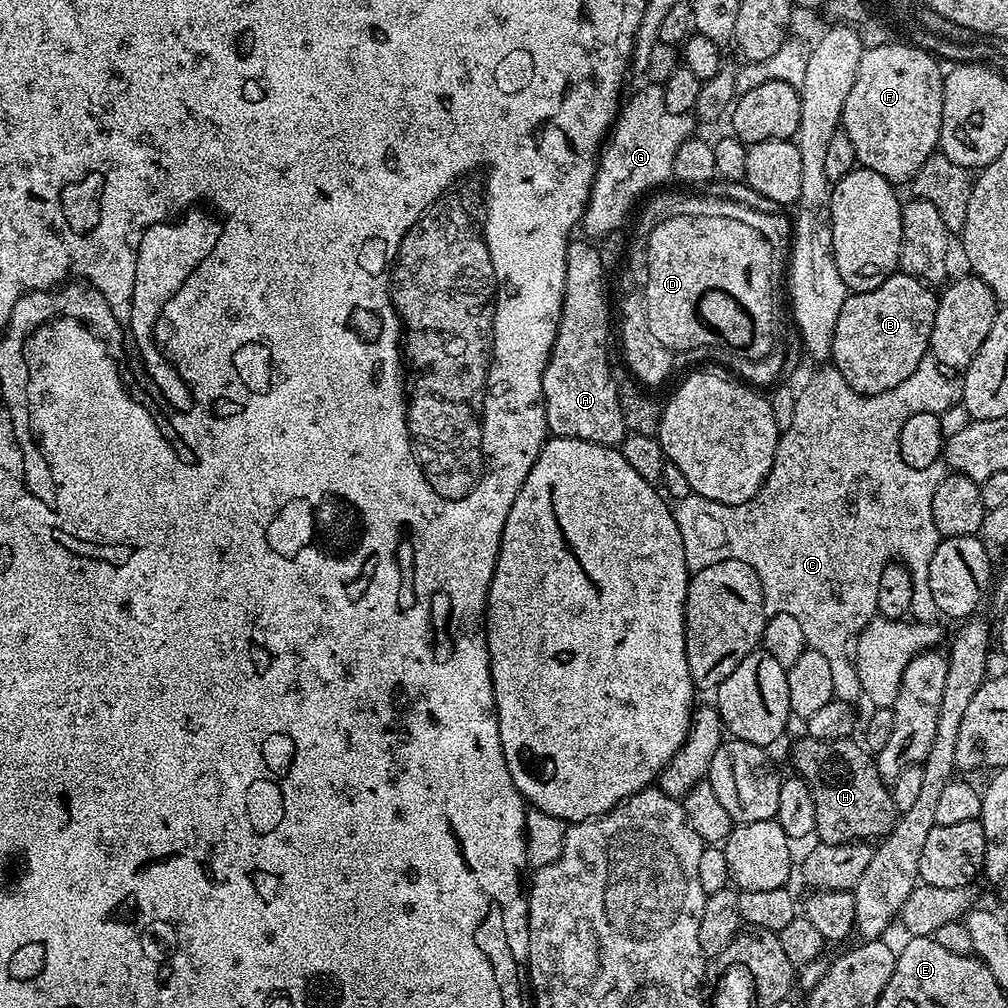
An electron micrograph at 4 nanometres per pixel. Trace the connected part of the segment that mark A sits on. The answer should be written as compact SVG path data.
M573 239L566 250L566 278L564 279L564 301L560 311L558 330L554 338L552 353L542 378L544 391L544 413L548 419L548 431L552 436L578 438L595 444L619 445L626 435L620 393L617 381L612 381L612 368L608 365L608 323L613 323L614 312L608 309L608 278L599 258L595 243L587 239Z

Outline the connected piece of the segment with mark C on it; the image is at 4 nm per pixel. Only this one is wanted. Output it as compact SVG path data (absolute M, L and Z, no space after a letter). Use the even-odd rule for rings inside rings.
M931 354L918 362L918 370L906 382L873 396L855 392L835 366L817 368L820 369L809 378L808 385L796 392L794 422L790 430L781 432L774 466L758 494L741 504L723 504L693 494L675 501L674 511L683 530L690 530L698 520L702 524L702 518L718 516L718 520L730 522L730 534L736 534L730 538L742 538L742 558L760 579L765 613L791 614L801 624L807 647L818 650L830 662L835 699L855 705L862 693L850 645L877 615L880 579L885 579L888 565L902 563L910 570L912 594L908 610L913 619L931 624L940 616L930 589L929 562L942 539L938 526L934 526L932 507L934 490L944 480L946 468L943 463L926 466L926 470L906 466L898 450L898 434L906 418L914 418L914 414L941 414L959 405L961 381L941 368Z

